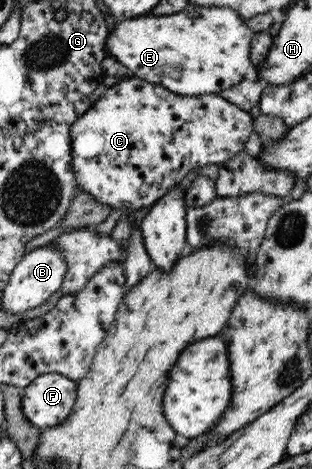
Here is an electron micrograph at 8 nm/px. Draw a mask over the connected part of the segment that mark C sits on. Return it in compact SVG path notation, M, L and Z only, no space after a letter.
M130 76L121 79L119 82L102 88L94 99L94 105L90 107L82 116L77 118L70 127L72 167L74 167L76 181L83 192L90 193L97 201L106 203L112 209L127 205L129 209L139 209L139 207L148 207L161 199L170 189L181 184L183 178L191 171L201 169L206 165L217 165L229 161L235 154L244 152L244 146L253 133L253 118L250 112L239 108L237 104L227 101L219 94L205 94L200 96L184 96L167 89L161 85L152 84L144 79Z

